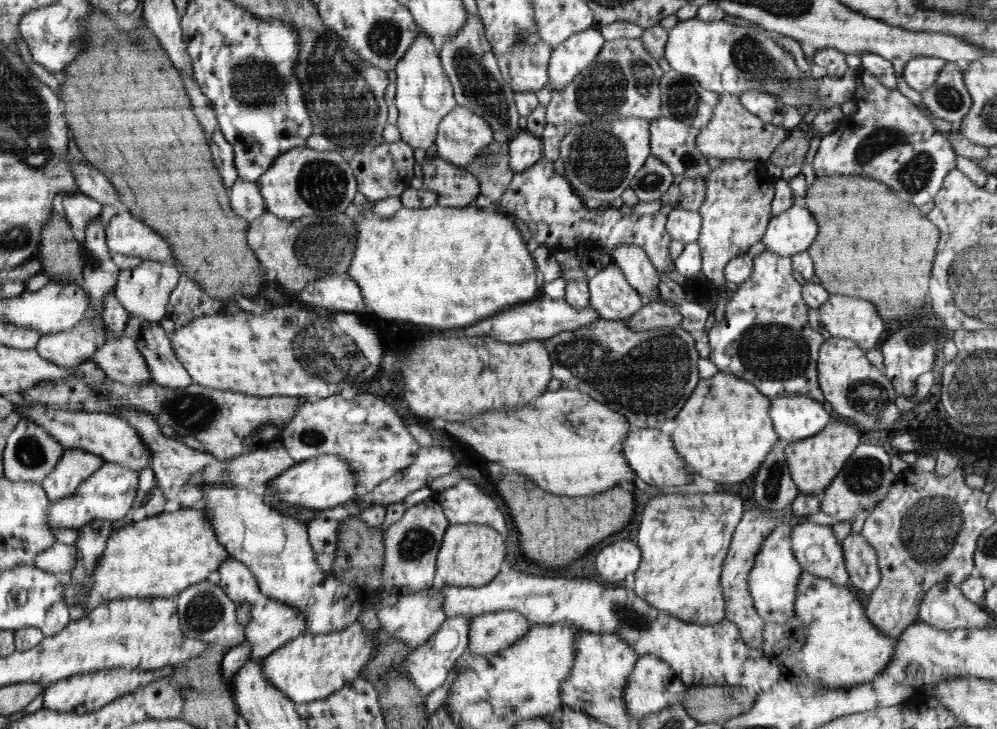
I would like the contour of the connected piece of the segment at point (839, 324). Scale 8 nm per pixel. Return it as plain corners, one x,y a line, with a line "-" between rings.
830,294
818,309
820,324
830,332
832,337
853,340
864,352
878,348
883,338
888,334
888,326
872,301

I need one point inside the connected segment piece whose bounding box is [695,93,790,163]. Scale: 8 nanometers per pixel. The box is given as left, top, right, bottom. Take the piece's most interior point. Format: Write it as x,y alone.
733,132

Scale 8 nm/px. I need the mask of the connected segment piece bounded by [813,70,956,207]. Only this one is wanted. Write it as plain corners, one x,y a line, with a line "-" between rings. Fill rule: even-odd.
864,70
855,81
852,100
857,110
841,118
836,131
821,138
813,159
815,176
862,174
890,184
900,200
918,207
932,202
948,172
956,169
951,142
898,89
886,88

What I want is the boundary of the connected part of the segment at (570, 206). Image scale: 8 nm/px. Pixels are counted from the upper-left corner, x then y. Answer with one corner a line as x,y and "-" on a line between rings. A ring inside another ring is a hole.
542,157
534,166
523,170
522,172
515,173
511,183
508,185
506,192
501,196
501,204
505,206
507,215
509,217
515,216
517,219
523,220
526,226
530,229
532,238
532,246
540,245
553,250
567,251
574,249
576,252
583,254
583,258
589,256
585,254
590,246
594,243
600,243
602,246
608,248
612,256
613,250
619,245
636,245
642,247
644,252
650,257
652,264
657,268
660,276
660,293
662,300
667,302
675,302
676,308
680,306
679,313
683,316
680,326
693,335
698,335
706,332
711,321
711,311
705,309
698,302
694,301
689,296
689,289
683,285
674,282
669,276
669,272
675,269
674,260
670,259
668,253
668,244
672,240
670,233
666,230
665,224
667,217
660,212
655,214
646,214
644,216
635,216
631,214
626,216
621,214
620,208
610,207
609,210
589,210
585,205
585,199
576,192
572,185
564,178
564,175
556,173
554,170
554,161

